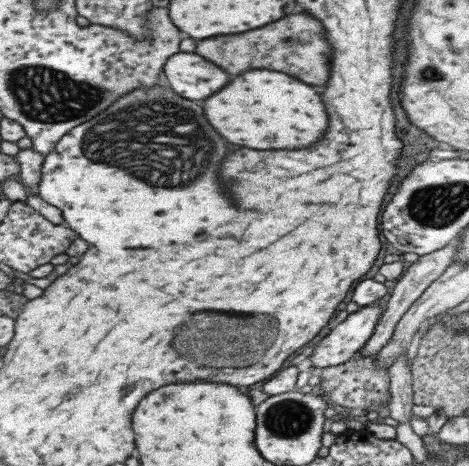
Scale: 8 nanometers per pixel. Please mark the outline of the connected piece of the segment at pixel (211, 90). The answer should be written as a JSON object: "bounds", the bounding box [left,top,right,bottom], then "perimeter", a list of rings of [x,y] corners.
{"bounds":[165,52,231,100],"perimeter":[[[179,52],[167,60],[165,74],[175,92],[189,100],[207,100],[223,90],[231,76],[217,64],[201,58],[199,54]]]}

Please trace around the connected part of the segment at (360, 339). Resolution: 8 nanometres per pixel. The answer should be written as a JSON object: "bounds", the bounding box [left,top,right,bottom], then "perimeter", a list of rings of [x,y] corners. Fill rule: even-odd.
{"bounds":[309,302,382,371],"perimeter":[[[373,302],[349,313],[343,322],[334,326],[313,348],[309,357],[311,366],[318,371],[351,359],[373,334],[382,312],[378,302]]]}

